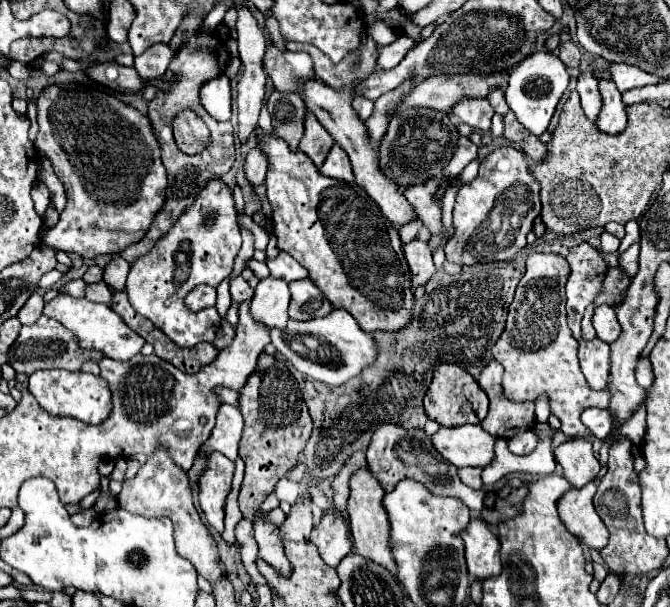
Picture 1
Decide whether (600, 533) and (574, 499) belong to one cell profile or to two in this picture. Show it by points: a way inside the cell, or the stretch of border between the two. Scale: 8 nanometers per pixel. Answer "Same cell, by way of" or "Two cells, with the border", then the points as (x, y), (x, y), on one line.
Same cell, by way of (570, 500)

